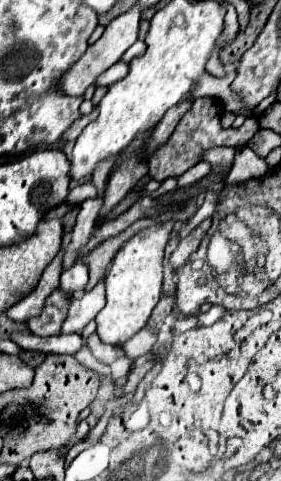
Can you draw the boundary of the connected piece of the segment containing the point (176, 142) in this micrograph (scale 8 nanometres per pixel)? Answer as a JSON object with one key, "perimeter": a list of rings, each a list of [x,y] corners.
{"perimeter":[[[204,97],[204,99],[196,99],[192,103],[192,109],[180,119],[180,123],[176,125],[170,141],[166,141],[166,145],[162,145],[150,159],[148,159],[148,169],[150,169],[150,175],[158,181],[164,181],[172,175],[182,175],[184,171],[188,171],[190,167],[194,167],[202,155],[214,147],[220,147],[220,145],[228,145],[228,147],[242,147],[246,145],[254,133],[258,131],[258,125],[254,123],[254,127],[240,127],[240,129],[224,129],[220,125],[220,115],[222,115],[222,103],[218,99],[210,99],[210,97]]]}

